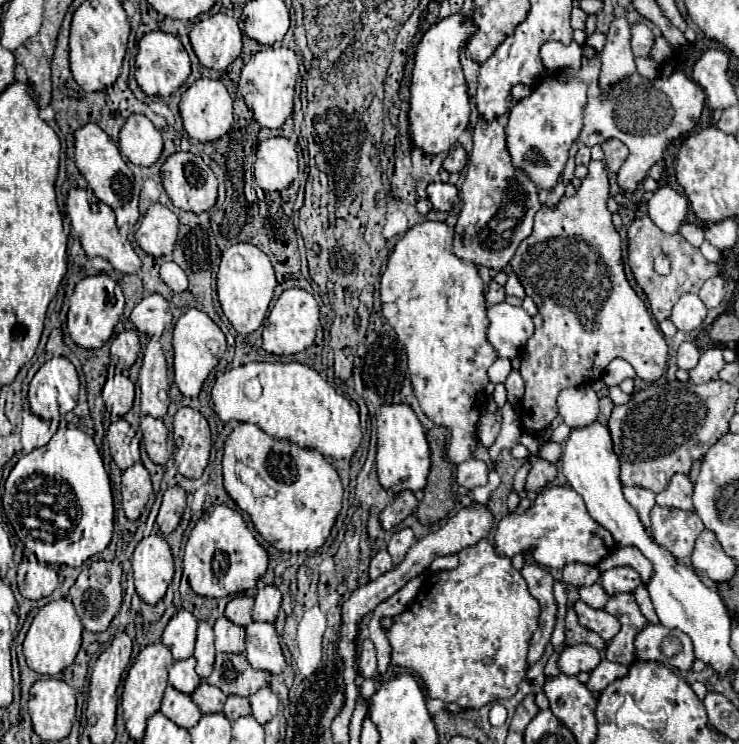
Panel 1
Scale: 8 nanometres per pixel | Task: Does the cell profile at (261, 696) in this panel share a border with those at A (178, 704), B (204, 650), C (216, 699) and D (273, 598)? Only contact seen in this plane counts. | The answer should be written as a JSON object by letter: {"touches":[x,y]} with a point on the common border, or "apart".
{"A":"apart","B":"apart","C":"apart","D":"apart"}

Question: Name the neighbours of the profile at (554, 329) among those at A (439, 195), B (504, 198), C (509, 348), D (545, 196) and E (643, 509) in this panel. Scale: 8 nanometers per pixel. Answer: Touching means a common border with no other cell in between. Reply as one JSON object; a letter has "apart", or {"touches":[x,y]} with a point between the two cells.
{"A":"apart","B":{"touches":[525,238]},"C":{"touches":[526,343]},"D":{"touches":[556,205]},"E":"apart"}

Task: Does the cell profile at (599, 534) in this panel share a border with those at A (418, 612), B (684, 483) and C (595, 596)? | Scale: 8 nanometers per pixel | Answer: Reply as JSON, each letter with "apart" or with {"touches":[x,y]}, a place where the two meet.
{"A":{"touches":[500,553]},"B":"apart","C":"apart"}

